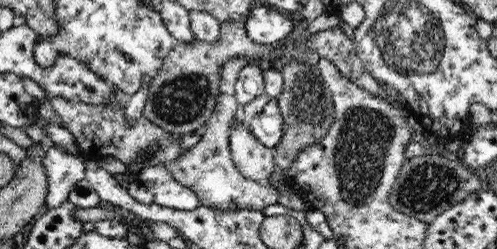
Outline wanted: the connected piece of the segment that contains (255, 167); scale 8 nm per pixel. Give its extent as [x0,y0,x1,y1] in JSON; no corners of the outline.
[229,119,278,183]

